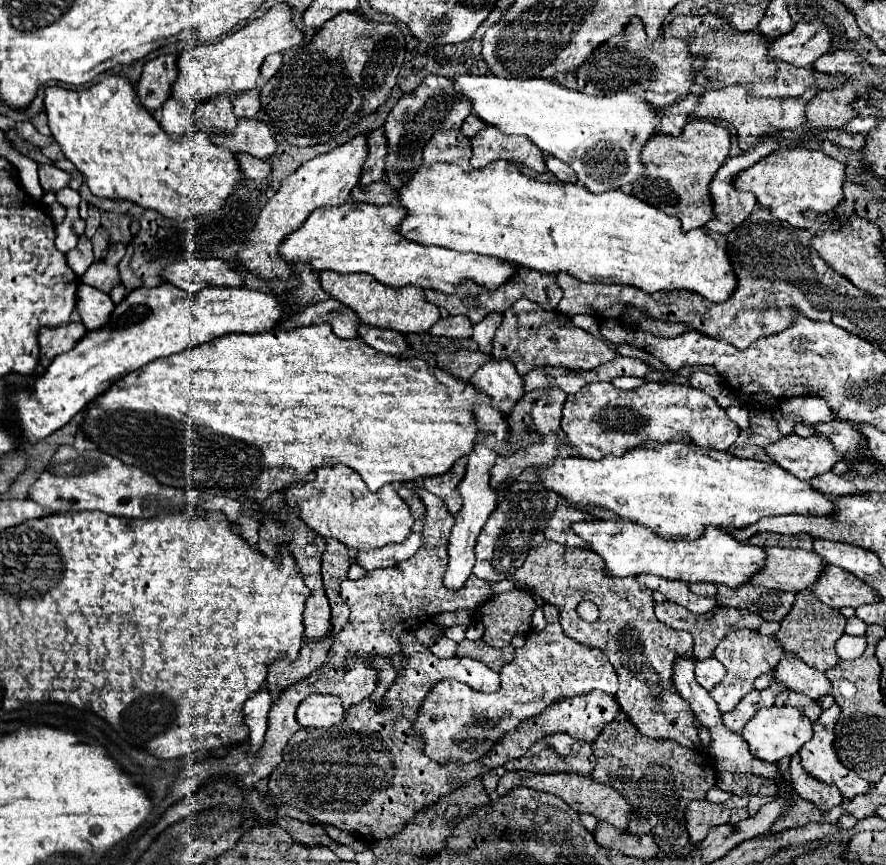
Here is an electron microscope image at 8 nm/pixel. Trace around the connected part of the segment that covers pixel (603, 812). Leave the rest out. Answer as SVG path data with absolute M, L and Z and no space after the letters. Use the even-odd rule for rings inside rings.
M507 771L499 779L497 793L505 795L505 793L509 793L515 787L529 787L529 789L535 789L535 791L557 795L563 801L567 801L567 805L571 805L571 809L575 809L577 813L589 813L597 821L607 821L617 831L625 831L627 829L627 821L631 817L631 805L625 801L625 797L621 797L613 787L593 781L589 775L587 777L563 775L563 773L557 773L557 775L535 775L535 773L525 773L525 771Z

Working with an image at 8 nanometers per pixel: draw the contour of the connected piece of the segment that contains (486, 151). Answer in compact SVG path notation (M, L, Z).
M485 127L481 129L473 139L471 139L471 167L473 169L483 169L491 161L505 159L513 163L523 163L529 169L537 173L545 173L545 157L527 141L527 137L507 137L499 133L495 127Z

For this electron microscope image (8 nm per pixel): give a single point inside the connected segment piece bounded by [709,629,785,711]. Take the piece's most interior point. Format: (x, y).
(746, 654)

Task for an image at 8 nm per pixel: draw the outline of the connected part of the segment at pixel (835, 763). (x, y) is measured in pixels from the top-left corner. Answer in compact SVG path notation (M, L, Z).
M833 705L833 707L825 709L825 711L819 715L819 719L813 723L813 739L801 747L799 757L801 757L803 769L805 769L811 777L815 777L817 781L821 781L821 783L825 783L825 785L837 787L837 789L841 791L841 797L847 799L847 801L851 801L851 799L855 799L857 795L867 793L869 787L867 787L867 781L863 781L857 773L853 773L851 769L839 765L839 759L837 759L837 755L833 753L835 721L837 721L837 717L839 717L839 711L841 711L841 709L839 709L837 705Z

